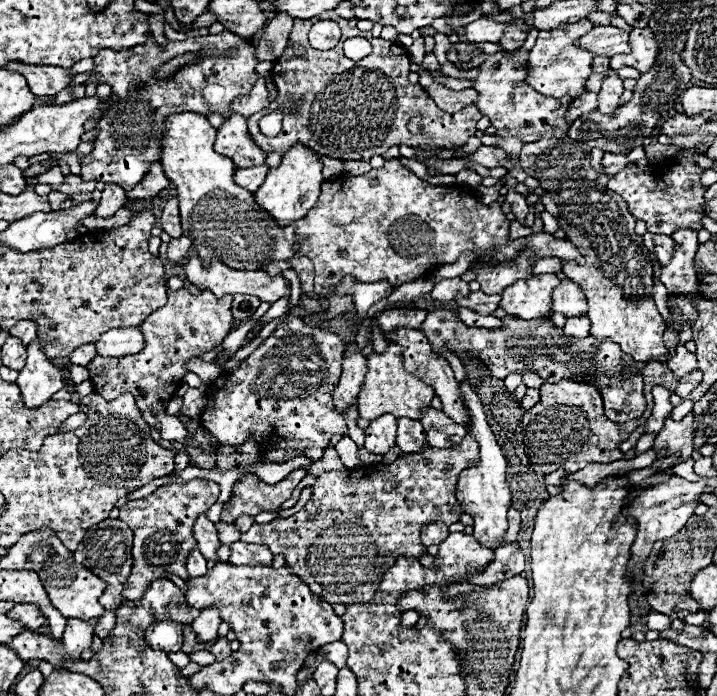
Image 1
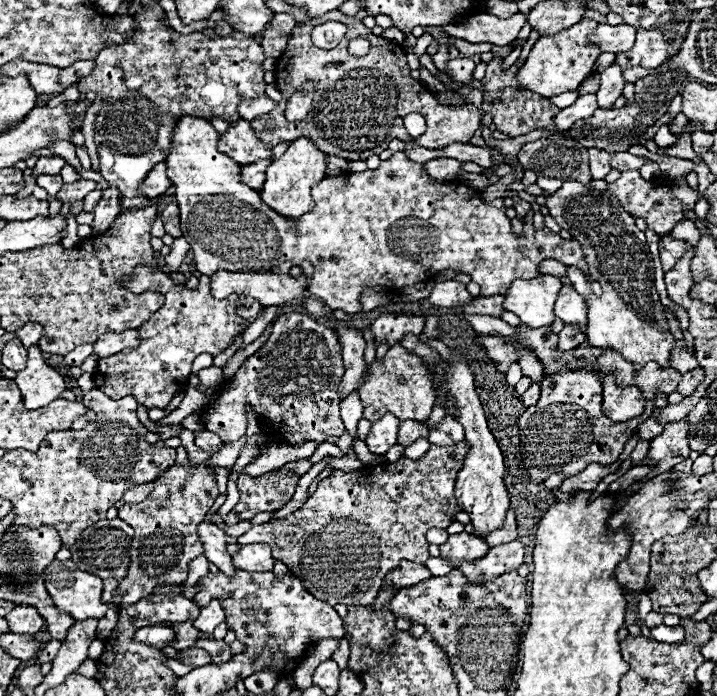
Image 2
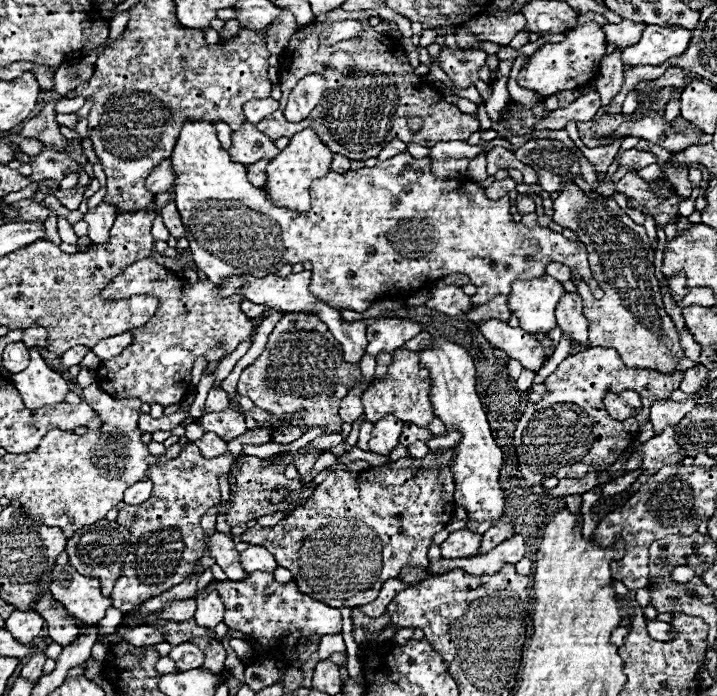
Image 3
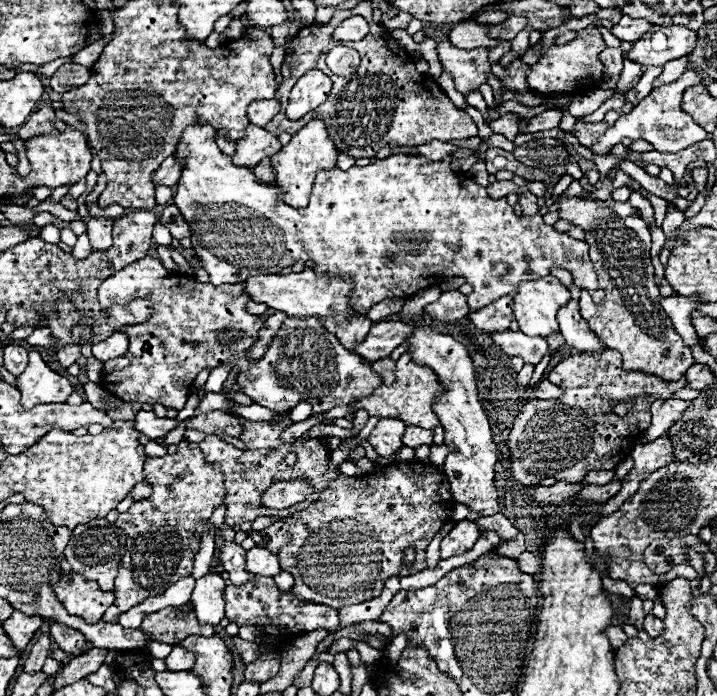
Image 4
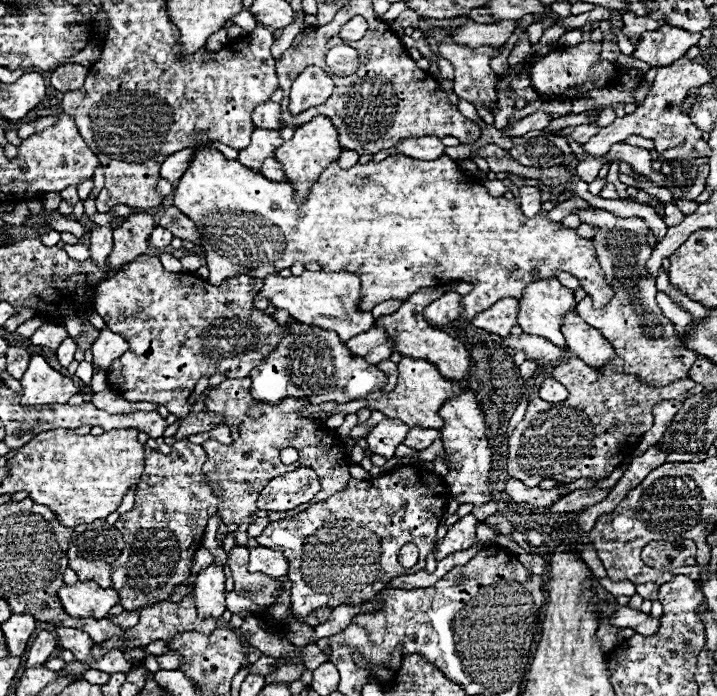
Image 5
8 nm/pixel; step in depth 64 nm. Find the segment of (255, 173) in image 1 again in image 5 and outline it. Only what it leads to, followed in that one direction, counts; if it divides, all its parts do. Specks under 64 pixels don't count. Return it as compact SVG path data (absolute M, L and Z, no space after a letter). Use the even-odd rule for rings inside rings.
M268 158L264 162L264 166L260 168L260 172L268 178L268 180L276 180L276 182L284 182L286 176L284 176L284 170L282 170L282 164L274 158Z

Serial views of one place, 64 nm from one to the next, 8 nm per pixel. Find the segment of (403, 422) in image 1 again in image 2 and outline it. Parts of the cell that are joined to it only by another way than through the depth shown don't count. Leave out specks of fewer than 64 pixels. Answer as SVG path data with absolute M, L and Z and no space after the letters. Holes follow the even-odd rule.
M414 420L400 422L400 436L398 436L398 444L400 446L406 448L412 442L416 442L418 438L428 438L426 424L420 424L420 422L414 422Z

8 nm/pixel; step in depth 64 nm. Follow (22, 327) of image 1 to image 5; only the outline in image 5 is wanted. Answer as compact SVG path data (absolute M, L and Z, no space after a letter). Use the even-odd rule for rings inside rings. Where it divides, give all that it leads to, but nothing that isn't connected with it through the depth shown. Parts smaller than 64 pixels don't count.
M54 322L42 324L42 326L30 336L32 344L36 344L36 346L46 346L46 348L50 348L50 350L56 350L56 348L62 344L64 338L68 338L68 332L66 332L64 324L54 324Z

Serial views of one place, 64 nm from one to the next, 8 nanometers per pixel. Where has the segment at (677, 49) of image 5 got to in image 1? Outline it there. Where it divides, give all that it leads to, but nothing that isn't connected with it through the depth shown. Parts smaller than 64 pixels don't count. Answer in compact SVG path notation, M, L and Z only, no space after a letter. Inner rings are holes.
M634 28L630 44L632 44L632 52L612 56L610 68L620 70L624 66L632 66L632 68L638 68L640 72L650 70L656 64L656 56L660 52L654 34L648 28Z

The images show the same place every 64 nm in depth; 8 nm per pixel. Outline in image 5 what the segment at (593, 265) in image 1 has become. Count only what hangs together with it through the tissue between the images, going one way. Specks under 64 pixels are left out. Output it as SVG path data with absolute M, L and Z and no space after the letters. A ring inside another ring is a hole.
M578 210L576 212L582 222L598 226L596 236L610 236L610 238L594 238L596 252L604 276L616 288L614 300L604 308L594 308L592 300L586 296L578 302L576 312L578 316L596 328L614 348L616 354L624 360L624 372L638 376L638 380L646 386L664 386L676 380L688 378L688 370L698 358L696 352L688 352L680 344L680 336L676 336L674 324L662 316L662 310L656 304L656 284L650 276L644 276L644 260L650 256L650 248L646 246L644 232L648 230L644 218L618 218L604 210Z

